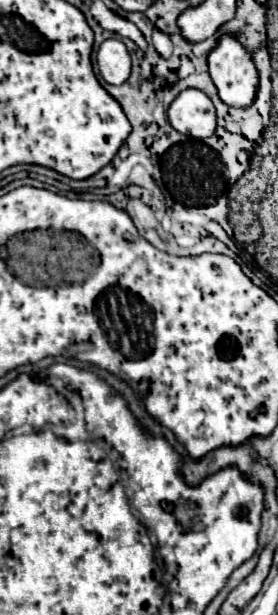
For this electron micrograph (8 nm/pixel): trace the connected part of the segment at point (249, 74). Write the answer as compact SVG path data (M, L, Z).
M230 34L222 36L208 56L218 96L228 106L250 106L256 98L258 72L244 46Z

